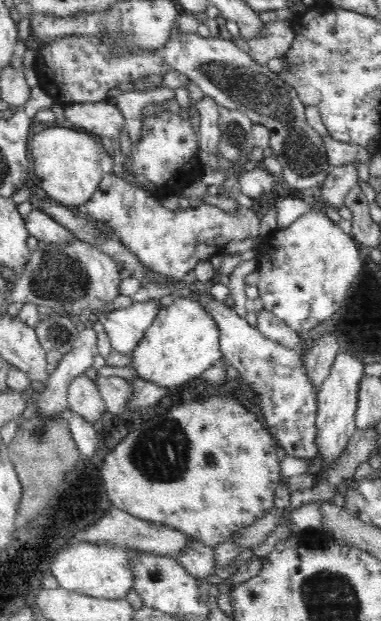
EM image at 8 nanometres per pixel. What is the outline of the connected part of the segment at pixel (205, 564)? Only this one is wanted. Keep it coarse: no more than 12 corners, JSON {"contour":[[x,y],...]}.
{"contour":[[196,540],[179,560],[192,575],[206,579],[220,569],[211,544]]}

